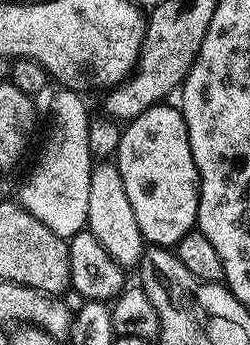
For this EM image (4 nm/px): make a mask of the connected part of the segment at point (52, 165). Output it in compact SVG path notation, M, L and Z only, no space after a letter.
M66 87L58 90L55 97L55 126L51 129L51 138L43 145L43 154L27 181L27 186L17 194L18 200L26 207L34 217L41 219L49 231L53 231L59 237L71 238L84 229L89 215L89 179L93 168L93 155L89 151L89 139L87 138L87 105L82 101L80 94L74 89Z

